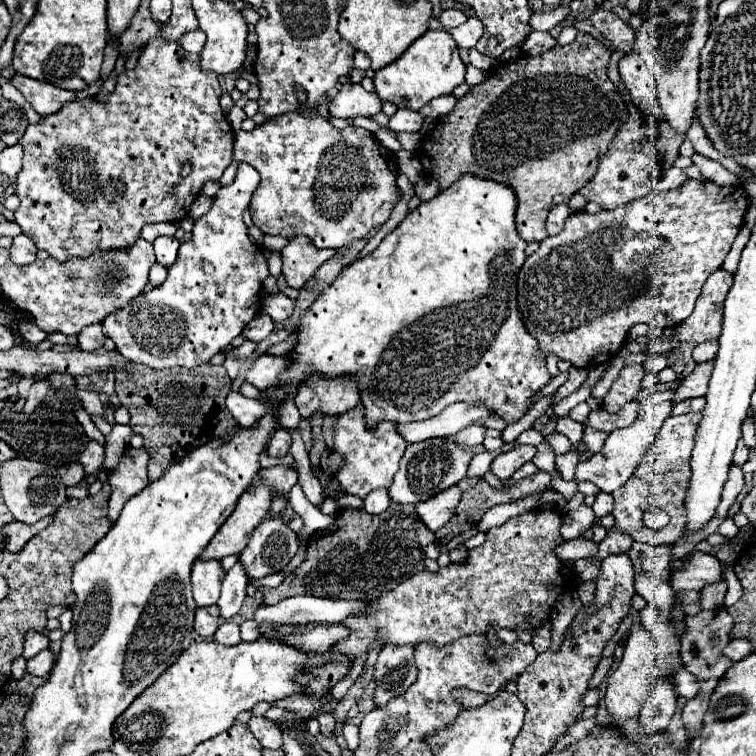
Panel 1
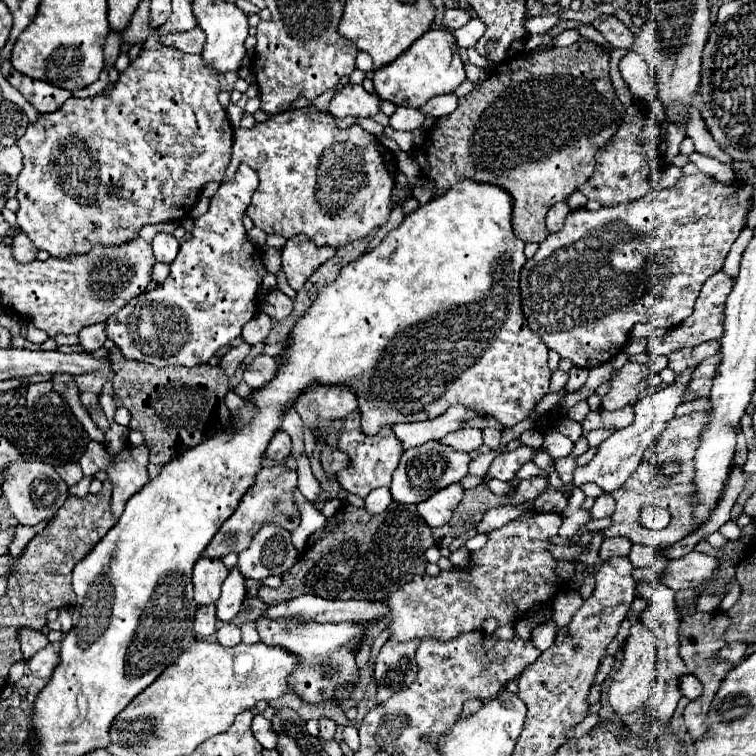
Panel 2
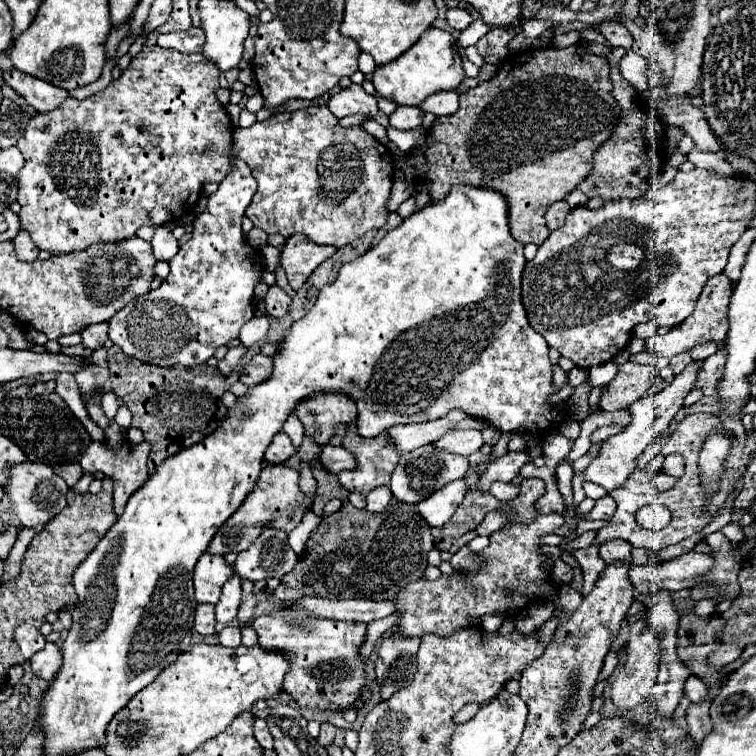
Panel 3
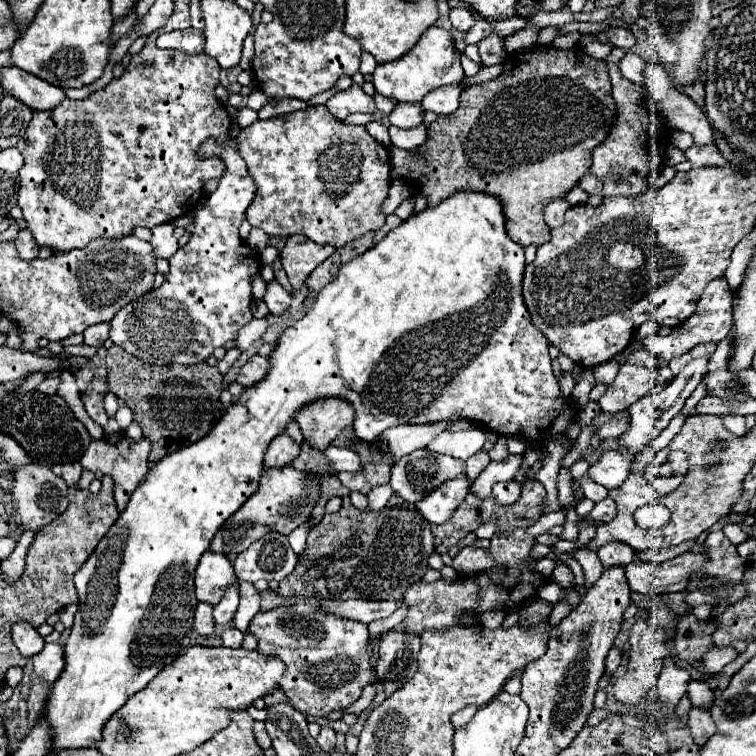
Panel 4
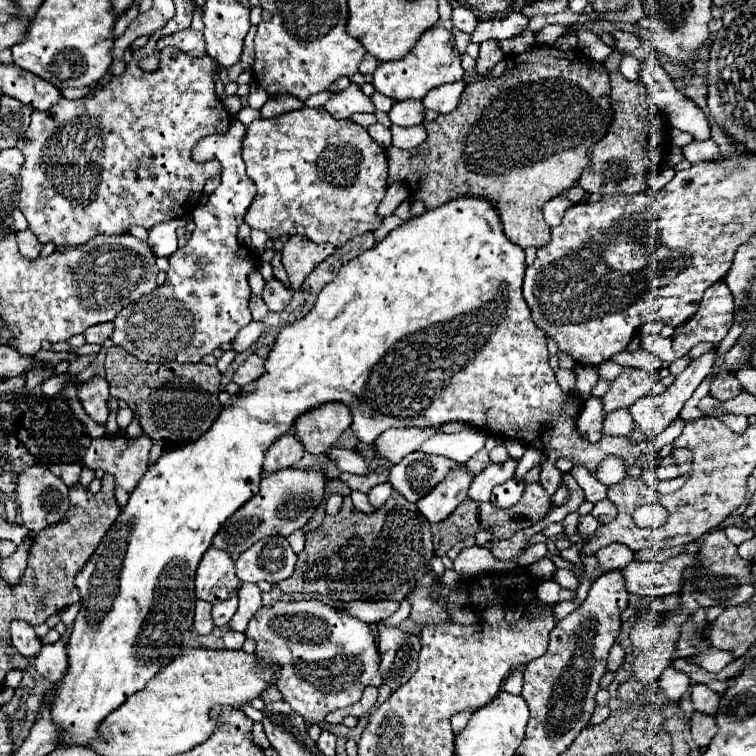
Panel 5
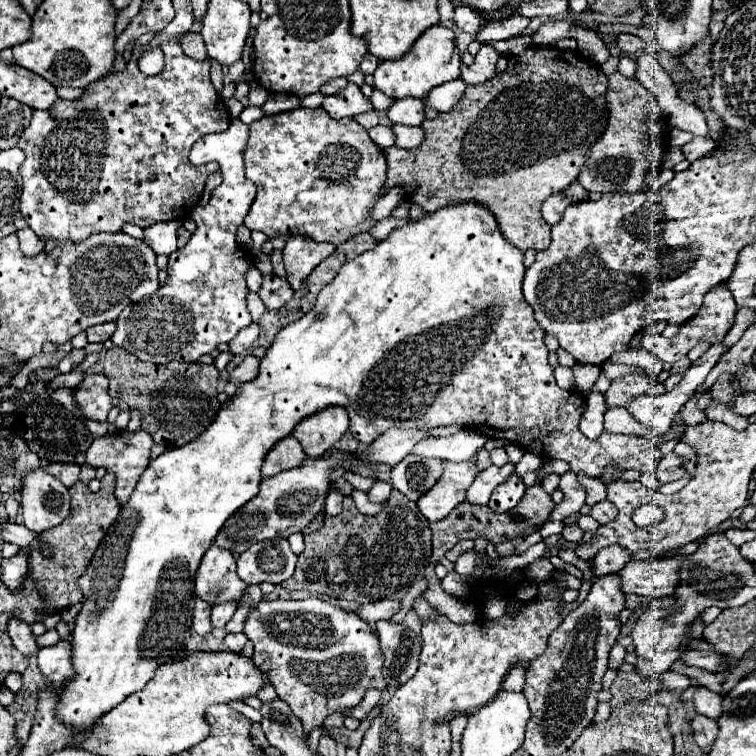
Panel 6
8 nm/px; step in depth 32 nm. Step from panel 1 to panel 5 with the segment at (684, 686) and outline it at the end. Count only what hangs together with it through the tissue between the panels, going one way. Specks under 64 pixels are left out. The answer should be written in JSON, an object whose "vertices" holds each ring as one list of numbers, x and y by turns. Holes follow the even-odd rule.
{"vertices":[[692,684,692,704,694,704,694,710,704,712,708,716,716,716,720,708,720,696,704,684]]}

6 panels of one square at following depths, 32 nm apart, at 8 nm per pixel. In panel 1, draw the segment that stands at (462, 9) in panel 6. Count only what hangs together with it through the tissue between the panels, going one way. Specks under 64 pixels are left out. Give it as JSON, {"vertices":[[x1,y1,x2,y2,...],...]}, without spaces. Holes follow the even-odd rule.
{"vertices":[[444,10,440,16,440,24,444,26,444,30,452,30,460,24,464,24,468,20,468,16,462,10]]}

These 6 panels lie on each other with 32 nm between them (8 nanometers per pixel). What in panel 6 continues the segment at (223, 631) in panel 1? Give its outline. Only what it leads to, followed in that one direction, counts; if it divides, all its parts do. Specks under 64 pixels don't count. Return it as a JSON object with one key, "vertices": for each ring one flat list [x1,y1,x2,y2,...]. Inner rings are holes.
{"vertices":[[226,634,226,638,224,638,224,642,228,644,228,648,230,648,232,652,242,652,246,640,248,640,248,638,246,638,244,634]]}

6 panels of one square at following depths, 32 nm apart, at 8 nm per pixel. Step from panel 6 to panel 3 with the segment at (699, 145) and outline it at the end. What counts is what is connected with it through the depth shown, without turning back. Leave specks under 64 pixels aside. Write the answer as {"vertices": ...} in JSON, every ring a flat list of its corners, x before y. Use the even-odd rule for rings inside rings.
{"vertices":[[694,148,694,150,690,150,690,152,686,154,686,158,688,158,696,168,708,168,708,170,720,172,722,176,730,176,730,174,734,174,732,164,730,164,730,162,726,162,722,156,718,156,718,154,714,154,714,152,710,152,710,150,702,152,702,150]]}

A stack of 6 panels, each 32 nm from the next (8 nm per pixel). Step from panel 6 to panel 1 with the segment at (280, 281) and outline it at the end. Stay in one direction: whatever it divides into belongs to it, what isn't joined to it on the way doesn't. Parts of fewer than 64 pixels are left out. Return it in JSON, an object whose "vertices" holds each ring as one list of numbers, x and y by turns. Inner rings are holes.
{"vertices":[[282,292,278,294,266,294,262,298,262,310,274,320,274,322,284,322,286,318,290,318,290,314,294,312,294,300,290,300,288,296,284,296]]}

